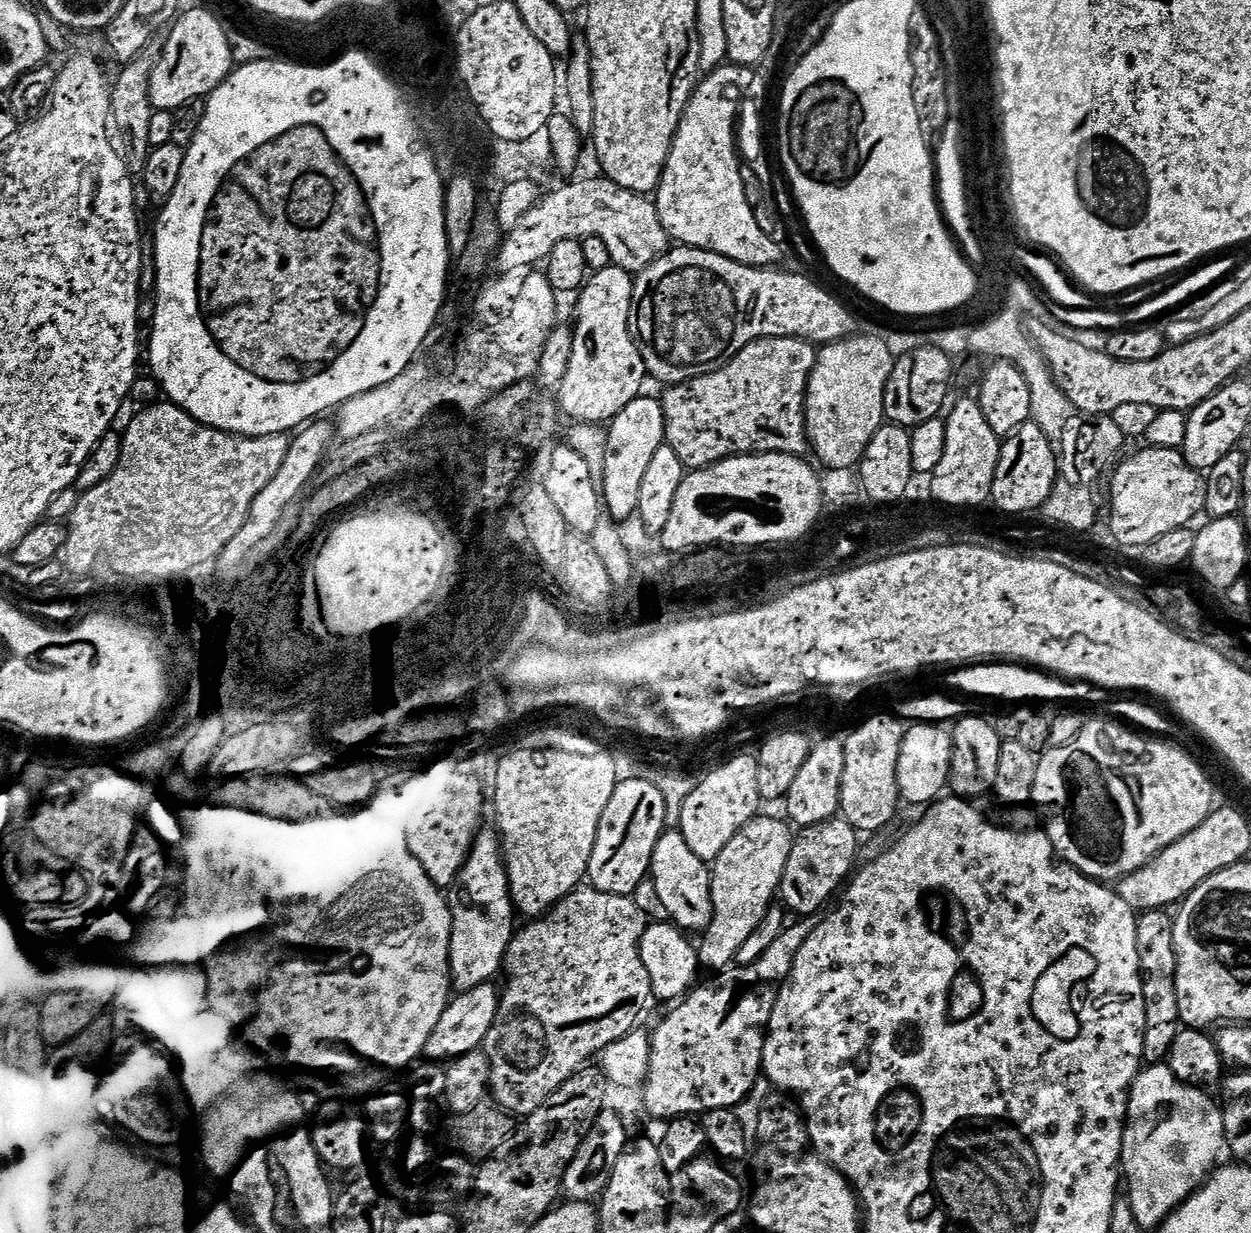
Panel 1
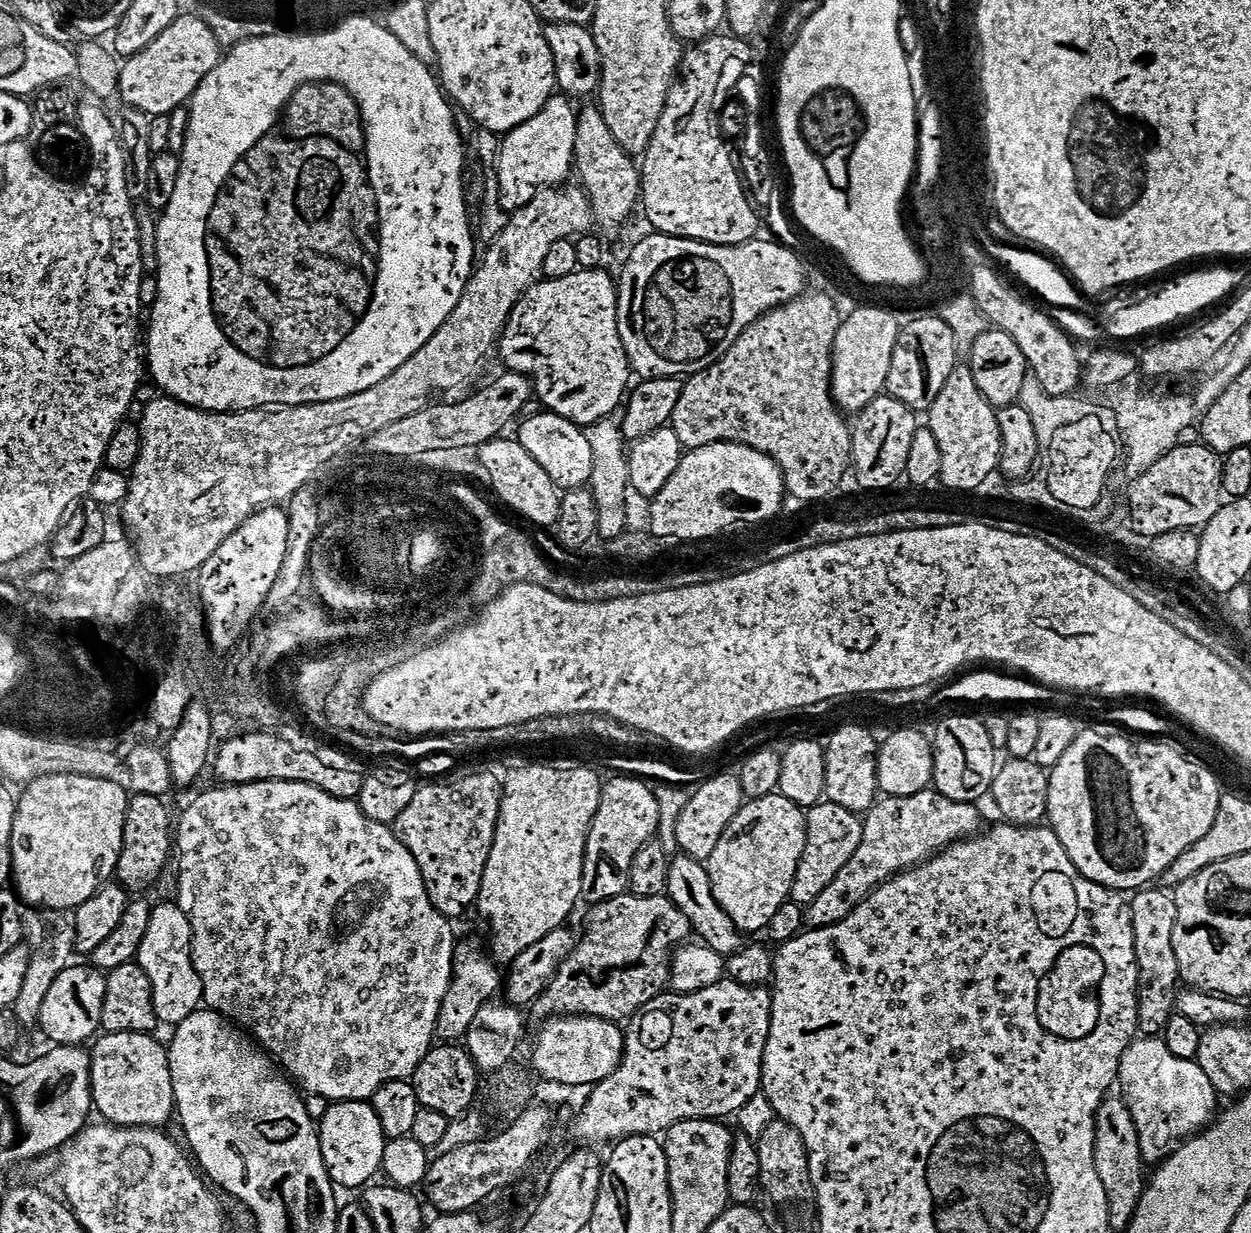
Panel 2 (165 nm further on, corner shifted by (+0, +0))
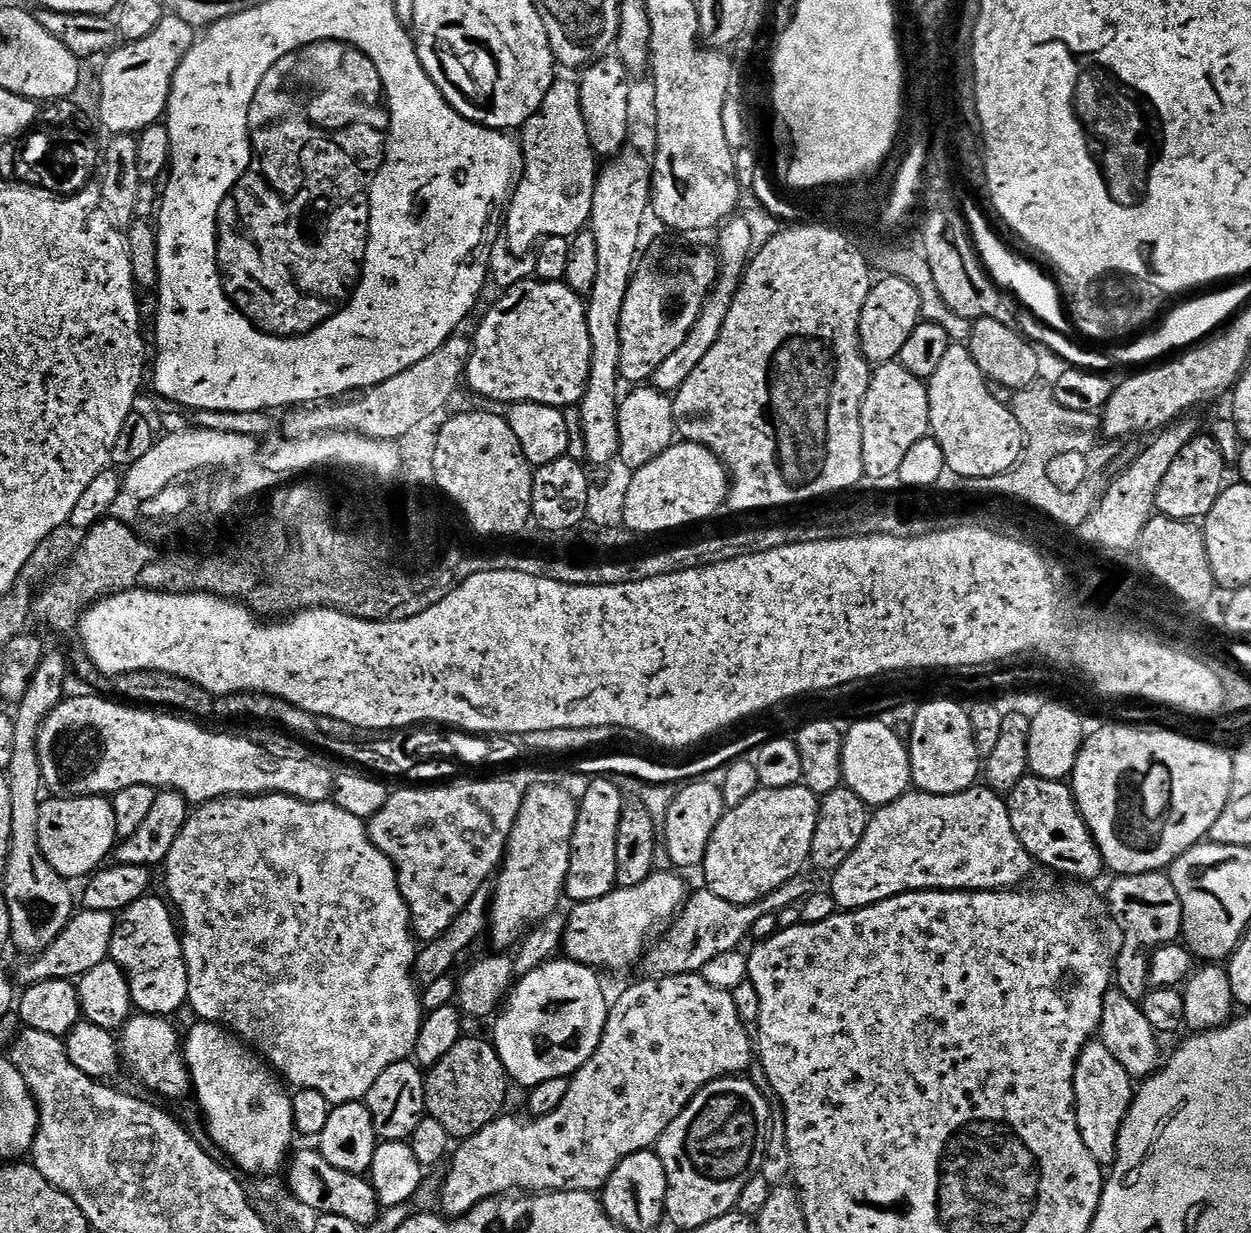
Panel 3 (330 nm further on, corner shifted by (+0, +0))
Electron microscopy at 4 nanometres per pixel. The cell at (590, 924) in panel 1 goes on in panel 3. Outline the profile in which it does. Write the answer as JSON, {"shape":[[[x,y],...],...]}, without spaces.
{"shape":[[[808,874],[794,877],[756,904],[735,904],[726,902],[726,898],[718,898],[707,890],[693,891],[685,900],[684,907],[676,919],[667,925],[663,935],[645,951],[642,968],[645,968],[648,971],[645,973],[652,978],[703,973],[706,962],[718,958],[718,954],[737,951],[741,947],[740,943],[751,937],[752,927],[754,922],[758,922],[758,918],[783,913],[783,908],[806,899],[811,892],[812,880]]]}

